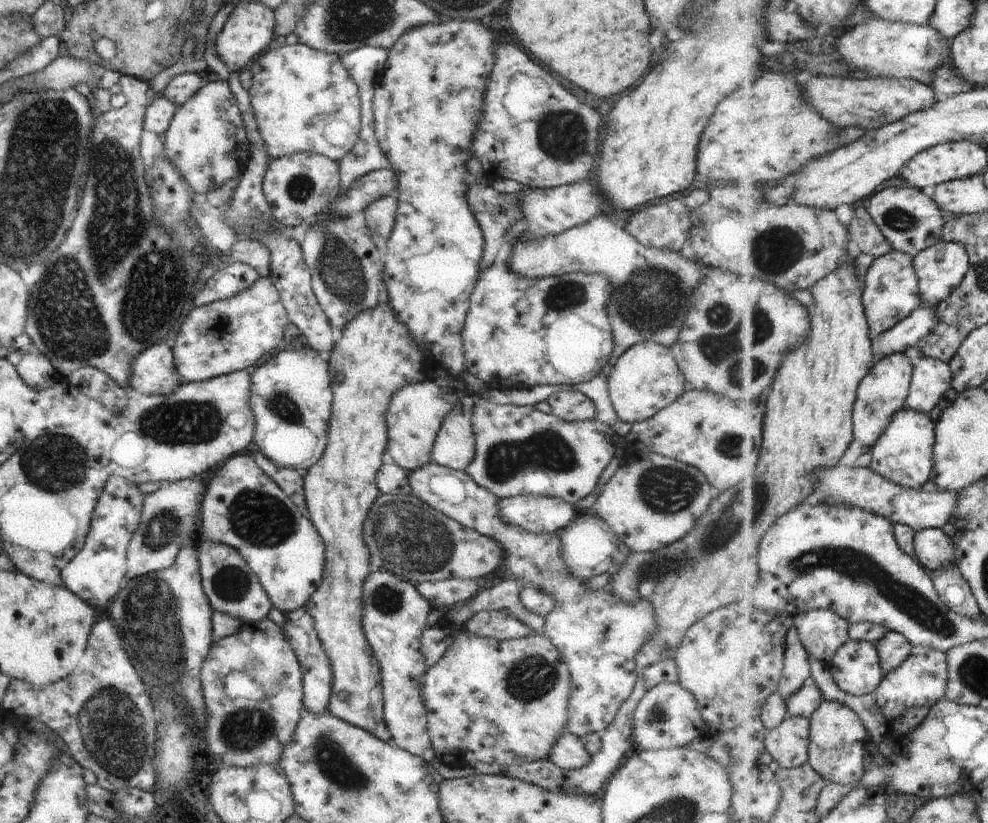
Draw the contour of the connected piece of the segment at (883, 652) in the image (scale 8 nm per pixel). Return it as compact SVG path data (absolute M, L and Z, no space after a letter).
M890 631L879 643L882 666L886 675L898 670L915 650L915 645L904 633Z

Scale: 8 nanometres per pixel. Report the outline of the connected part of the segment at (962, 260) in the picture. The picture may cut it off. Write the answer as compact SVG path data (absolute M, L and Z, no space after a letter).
M944 240L917 255L915 267L919 274L923 304L933 308L942 301L950 299L955 290L964 282L971 267L971 258L965 244Z

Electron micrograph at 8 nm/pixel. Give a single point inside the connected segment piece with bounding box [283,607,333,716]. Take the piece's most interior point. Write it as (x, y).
(299, 628)

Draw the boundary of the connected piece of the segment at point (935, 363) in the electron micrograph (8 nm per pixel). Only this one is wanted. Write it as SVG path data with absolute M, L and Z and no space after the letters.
M922 356L914 362L911 394L906 406L920 412L932 412L946 392L953 388L953 368L946 361Z

